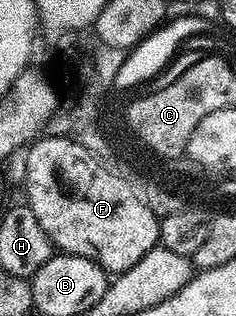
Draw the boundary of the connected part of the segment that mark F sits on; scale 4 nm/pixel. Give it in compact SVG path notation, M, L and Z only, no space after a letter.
M45 134L34 139L27 151L27 203L54 249L94 260L106 272L120 274L158 247L159 218L148 208L142 193L124 175L101 164L77 140Z

